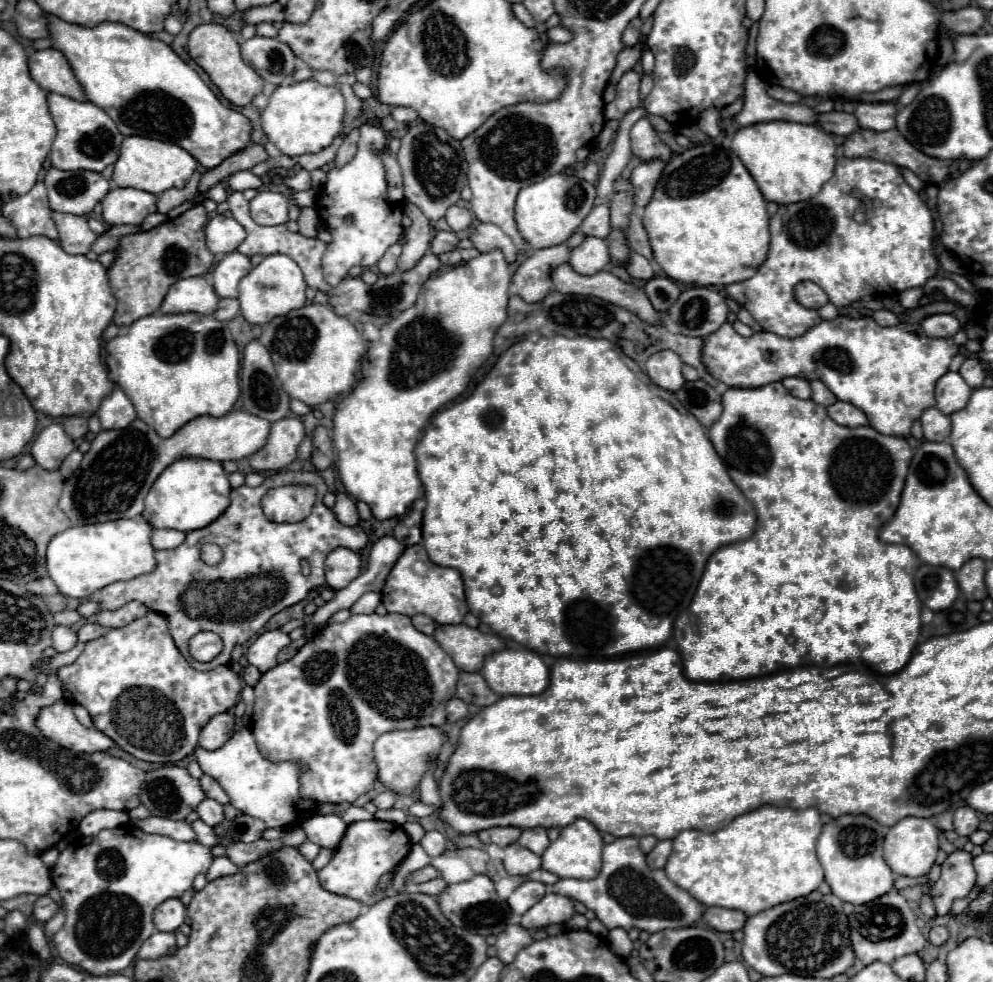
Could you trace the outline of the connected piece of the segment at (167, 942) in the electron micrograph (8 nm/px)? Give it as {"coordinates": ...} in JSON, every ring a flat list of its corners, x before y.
{"coordinates":[[154,933,146,945,138,951,138,959,160,959,170,953,170,949,176,947,176,935,174,933]]}

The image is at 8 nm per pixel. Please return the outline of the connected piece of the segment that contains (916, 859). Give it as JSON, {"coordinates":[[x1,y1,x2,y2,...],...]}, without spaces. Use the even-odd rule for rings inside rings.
{"coordinates":[[904,817,894,827,890,827,884,837,884,861,896,875,906,877,924,877,930,873,938,853,938,827,930,819,920,817]]}

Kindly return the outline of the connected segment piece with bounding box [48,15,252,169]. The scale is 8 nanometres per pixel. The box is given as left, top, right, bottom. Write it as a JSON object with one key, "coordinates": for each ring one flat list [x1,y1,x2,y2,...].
{"coordinates":[[48,15,48,21,48,37,52,39,52,47,64,53,64,57,70,61,70,67,82,85,86,99,102,107,118,125,118,131,124,137,140,135,180,145,206,169,220,165,226,157,250,143,250,121,242,113,224,107,212,89,200,79,200,75,188,63,184,63,164,41,152,39,150,35,138,33,136,29,130,29,122,23,102,23,88,29,62,21,56,15]]}

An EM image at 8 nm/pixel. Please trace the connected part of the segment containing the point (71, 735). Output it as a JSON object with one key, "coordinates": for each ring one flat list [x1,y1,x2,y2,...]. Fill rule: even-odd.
{"coordinates":[[60,699,54,705,44,707,36,719,36,725,42,731,42,735,76,753,98,753,108,751,116,745,102,731,80,725,72,713,72,705,66,699]]}

